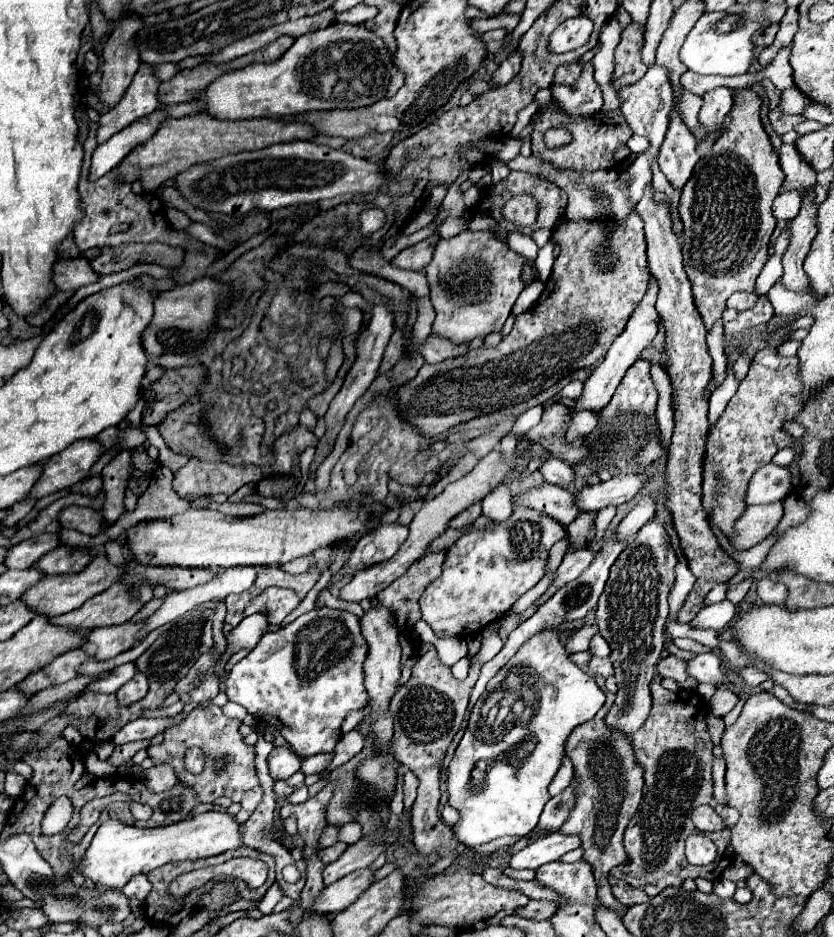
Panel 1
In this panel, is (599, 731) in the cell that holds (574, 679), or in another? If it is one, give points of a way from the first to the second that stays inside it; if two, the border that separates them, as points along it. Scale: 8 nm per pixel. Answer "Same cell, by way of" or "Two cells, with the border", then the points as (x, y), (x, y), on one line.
Two cells, with the border (565, 757), (565, 745), (571, 733), (577, 727), (584, 724), (584, 722), (592, 720), (606, 701), (605, 692), (591, 675)

